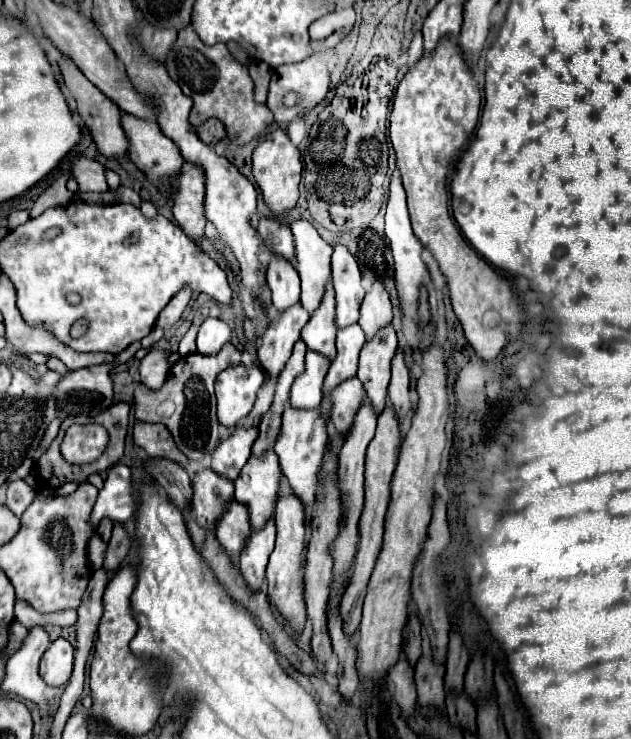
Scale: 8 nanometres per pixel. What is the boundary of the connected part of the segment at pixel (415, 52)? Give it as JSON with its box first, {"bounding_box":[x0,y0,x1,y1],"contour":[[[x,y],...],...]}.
{"bounding_box":[407,32,423,68],"contour":[[[417,32],[411,46],[409,46],[409,62],[407,62],[407,66],[413,68],[419,62],[421,56],[423,56],[423,38],[421,38],[421,32]]]}

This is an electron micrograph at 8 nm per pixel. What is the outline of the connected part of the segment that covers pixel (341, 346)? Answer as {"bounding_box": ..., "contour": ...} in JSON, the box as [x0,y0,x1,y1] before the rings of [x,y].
{"bounding_box":[323,324,365,418],"contour":[[[351,324],[345,328],[337,328],[337,356],[331,362],[331,368],[325,376],[323,386],[323,416],[327,418],[327,392],[329,388],[335,388],[335,384],[341,384],[343,380],[357,374],[357,362],[359,362],[359,350],[365,344],[365,334],[359,324]]]}

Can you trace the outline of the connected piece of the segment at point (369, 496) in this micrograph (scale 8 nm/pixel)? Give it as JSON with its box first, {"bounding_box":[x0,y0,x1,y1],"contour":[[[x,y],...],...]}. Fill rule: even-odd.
{"bounding_box":[341,400,403,636],"contour":[[[387,400],[383,412],[379,414],[379,424],[377,424],[375,438],[371,440],[371,444],[367,448],[367,462],[365,462],[365,508],[363,508],[361,522],[359,522],[361,542],[359,542],[359,550],[357,550],[357,556],[355,556],[353,576],[351,576],[351,582],[349,582],[347,592],[343,596],[343,602],[341,602],[345,634],[349,634],[349,636],[353,636],[357,626],[359,626],[361,608],[363,608],[363,600],[365,600],[365,594],[367,594],[367,584],[369,584],[371,572],[375,568],[377,556],[381,552],[381,546],[383,546],[383,518],[385,518],[387,504],[389,504],[389,484],[391,484],[391,478],[393,478],[393,472],[395,472],[395,466],[397,466],[397,454],[399,454],[401,442],[403,442],[403,434],[401,434],[401,428],[399,428],[399,420],[395,416],[393,404]]]}

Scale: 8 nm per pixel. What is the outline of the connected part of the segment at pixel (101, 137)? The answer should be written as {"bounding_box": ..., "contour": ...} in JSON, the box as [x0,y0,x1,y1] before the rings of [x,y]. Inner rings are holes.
{"bounding_box":[57,54,127,158],"contour":[[[61,54],[61,58],[59,58],[57,64],[59,64],[59,68],[61,68],[61,76],[63,76],[63,80],[65,80],[67,90],[69,90],[69,92],[73,94],[73,98],[77,100],[79,112],[85,112],[85,116],[89,116],[87,128],[91,130],[93,140],[95,140],[99,152],[101,152],[103,156],[107,156],[107,158],[119,158],[121,154],[125,154],[125,150],[127,150],[127,138],[125,138],[125,132],[123,132],[121,122],[119,122],[121,110],[117,108],[117,104],[113,104],[113,100],[109,100],[95,84],[91,84],[91,82],[87,80],[87,78],[83,76],[83,72],[73,64],[71,58],[67,58],[67,56]]]}

